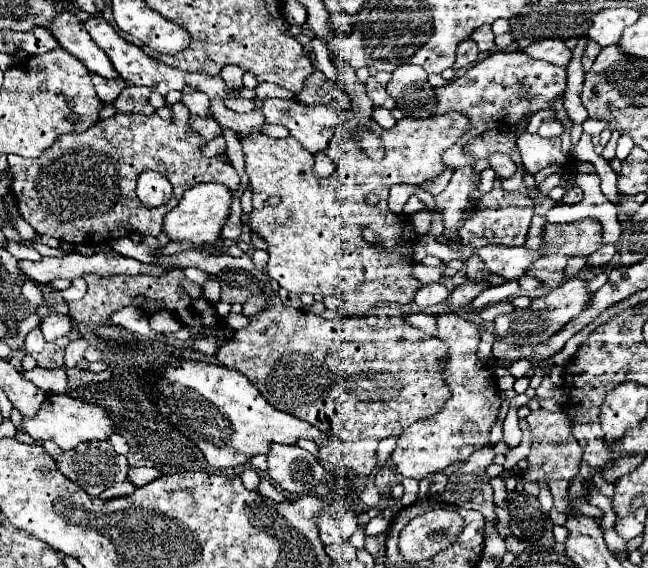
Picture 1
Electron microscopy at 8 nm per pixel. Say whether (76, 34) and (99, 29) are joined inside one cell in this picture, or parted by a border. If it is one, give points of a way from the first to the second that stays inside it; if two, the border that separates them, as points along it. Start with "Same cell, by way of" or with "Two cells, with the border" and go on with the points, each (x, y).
Two cells, with the border (84, 22), (87, 32), (97, 43), (97, 46), (104, 50), (105, 54), (111, 59), (118, 75)

